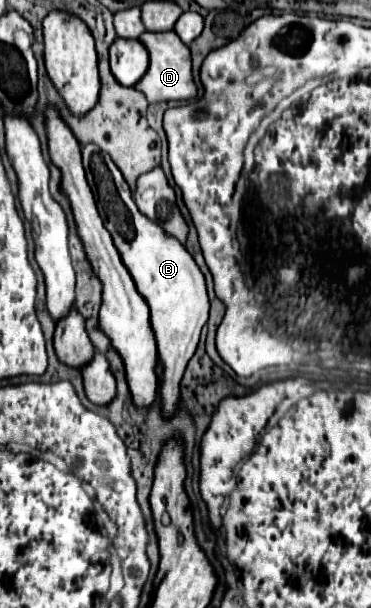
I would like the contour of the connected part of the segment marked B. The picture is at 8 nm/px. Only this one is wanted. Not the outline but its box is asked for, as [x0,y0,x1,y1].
[82,145,210,417]

